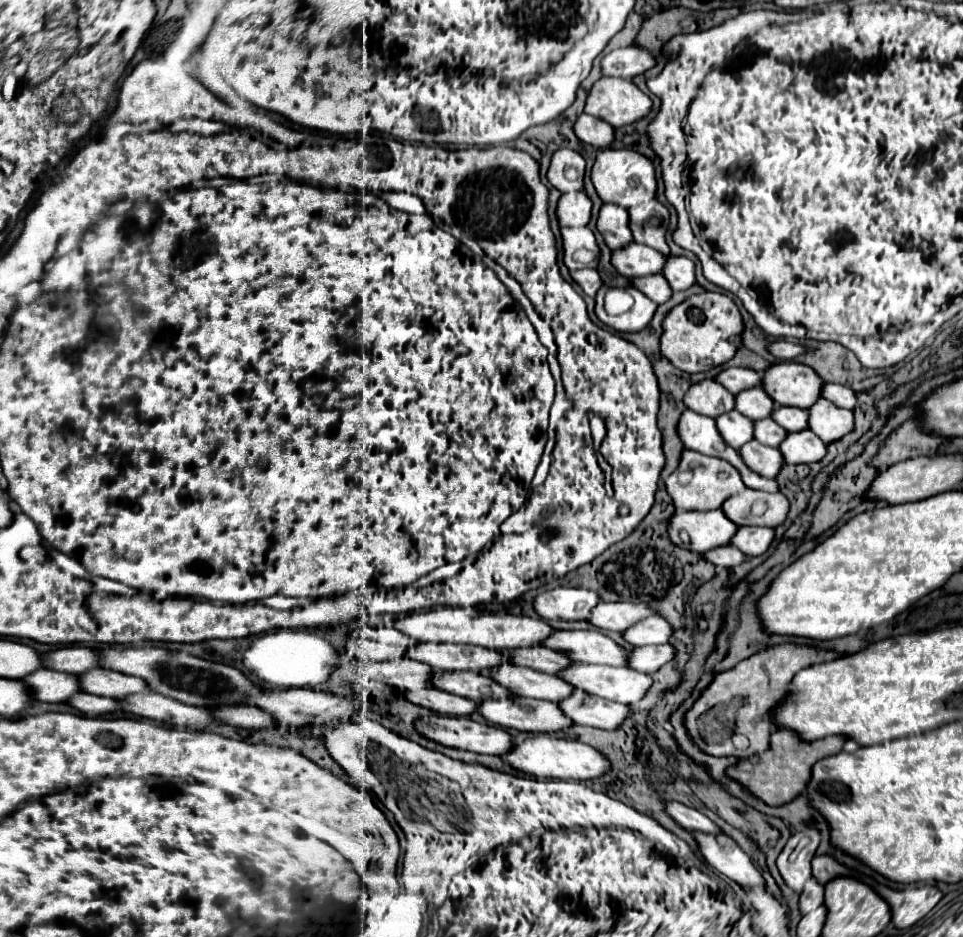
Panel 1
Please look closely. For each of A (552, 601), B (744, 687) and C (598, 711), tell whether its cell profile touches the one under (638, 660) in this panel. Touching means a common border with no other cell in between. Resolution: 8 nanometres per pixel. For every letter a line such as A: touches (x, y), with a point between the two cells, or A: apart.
A: apart
B: apart
C: apart

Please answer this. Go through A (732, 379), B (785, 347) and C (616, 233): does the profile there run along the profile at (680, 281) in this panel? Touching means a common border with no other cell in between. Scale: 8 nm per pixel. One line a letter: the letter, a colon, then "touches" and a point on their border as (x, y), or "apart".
A: apart
B: apart
C: apart

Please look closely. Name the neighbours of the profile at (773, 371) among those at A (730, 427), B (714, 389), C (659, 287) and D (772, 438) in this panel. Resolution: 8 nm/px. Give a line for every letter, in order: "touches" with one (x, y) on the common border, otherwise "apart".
A: apart
B: apart
C: apart
D: apart

